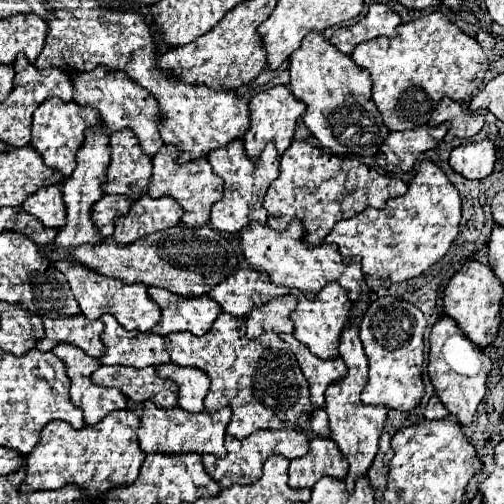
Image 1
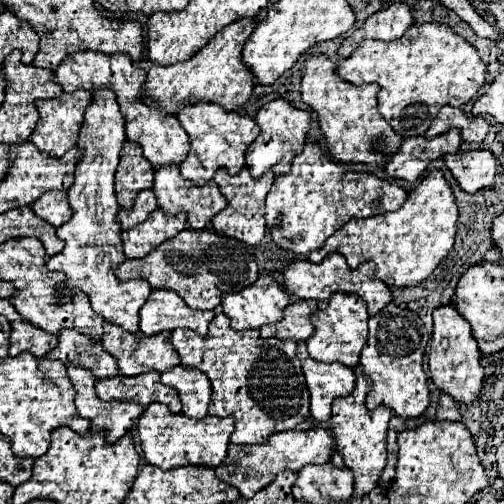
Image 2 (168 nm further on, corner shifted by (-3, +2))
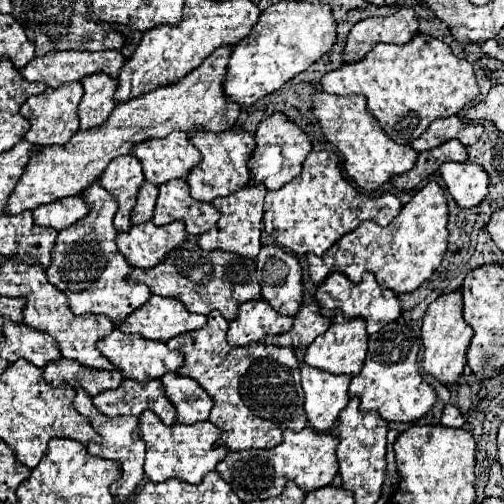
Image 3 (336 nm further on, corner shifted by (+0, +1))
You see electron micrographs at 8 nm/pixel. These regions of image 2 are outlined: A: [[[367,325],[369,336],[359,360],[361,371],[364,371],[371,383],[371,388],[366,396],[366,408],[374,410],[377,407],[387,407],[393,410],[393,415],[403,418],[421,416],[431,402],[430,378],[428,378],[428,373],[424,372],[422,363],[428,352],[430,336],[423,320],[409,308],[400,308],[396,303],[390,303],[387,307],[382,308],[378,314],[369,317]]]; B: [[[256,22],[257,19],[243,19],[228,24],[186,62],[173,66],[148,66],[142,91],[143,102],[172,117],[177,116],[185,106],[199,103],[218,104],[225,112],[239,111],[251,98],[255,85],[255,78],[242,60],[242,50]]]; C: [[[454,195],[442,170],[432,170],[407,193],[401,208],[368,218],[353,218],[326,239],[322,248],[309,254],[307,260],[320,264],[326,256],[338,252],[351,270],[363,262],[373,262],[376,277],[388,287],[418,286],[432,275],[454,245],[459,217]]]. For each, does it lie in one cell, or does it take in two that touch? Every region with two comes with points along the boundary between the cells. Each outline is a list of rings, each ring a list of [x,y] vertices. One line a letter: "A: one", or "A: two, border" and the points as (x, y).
A: one
B: one
C: one

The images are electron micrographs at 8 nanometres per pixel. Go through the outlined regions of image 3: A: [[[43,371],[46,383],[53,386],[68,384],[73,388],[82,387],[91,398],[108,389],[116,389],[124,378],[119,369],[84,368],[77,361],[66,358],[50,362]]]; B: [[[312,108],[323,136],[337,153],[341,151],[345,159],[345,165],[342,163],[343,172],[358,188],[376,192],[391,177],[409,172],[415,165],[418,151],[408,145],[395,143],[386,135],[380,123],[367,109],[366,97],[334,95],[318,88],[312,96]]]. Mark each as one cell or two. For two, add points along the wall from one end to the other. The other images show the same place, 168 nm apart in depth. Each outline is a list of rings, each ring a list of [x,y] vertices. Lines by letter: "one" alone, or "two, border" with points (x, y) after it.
A: one
B: one

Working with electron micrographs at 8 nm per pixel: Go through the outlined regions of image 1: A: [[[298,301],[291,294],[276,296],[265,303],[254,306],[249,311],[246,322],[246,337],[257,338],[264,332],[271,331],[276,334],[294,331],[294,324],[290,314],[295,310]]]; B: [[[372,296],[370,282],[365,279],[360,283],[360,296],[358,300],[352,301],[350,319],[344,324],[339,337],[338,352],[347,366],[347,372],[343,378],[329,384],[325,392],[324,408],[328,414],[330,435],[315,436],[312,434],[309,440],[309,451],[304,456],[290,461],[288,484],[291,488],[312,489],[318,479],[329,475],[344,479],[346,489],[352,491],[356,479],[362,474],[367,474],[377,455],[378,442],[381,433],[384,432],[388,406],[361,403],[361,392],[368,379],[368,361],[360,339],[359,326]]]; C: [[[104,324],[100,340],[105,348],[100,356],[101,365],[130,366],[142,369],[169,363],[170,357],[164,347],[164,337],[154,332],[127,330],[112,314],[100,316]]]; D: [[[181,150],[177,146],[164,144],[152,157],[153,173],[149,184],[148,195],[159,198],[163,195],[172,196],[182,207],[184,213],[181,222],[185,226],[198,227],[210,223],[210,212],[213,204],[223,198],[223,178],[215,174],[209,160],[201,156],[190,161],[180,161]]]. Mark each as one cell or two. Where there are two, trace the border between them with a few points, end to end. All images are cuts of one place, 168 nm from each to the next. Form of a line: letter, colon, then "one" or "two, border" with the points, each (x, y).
A: one
B: two, border (330, 434), (330, 437), (347, 460), (347, 471), (344, 478)
C: one
D: one

